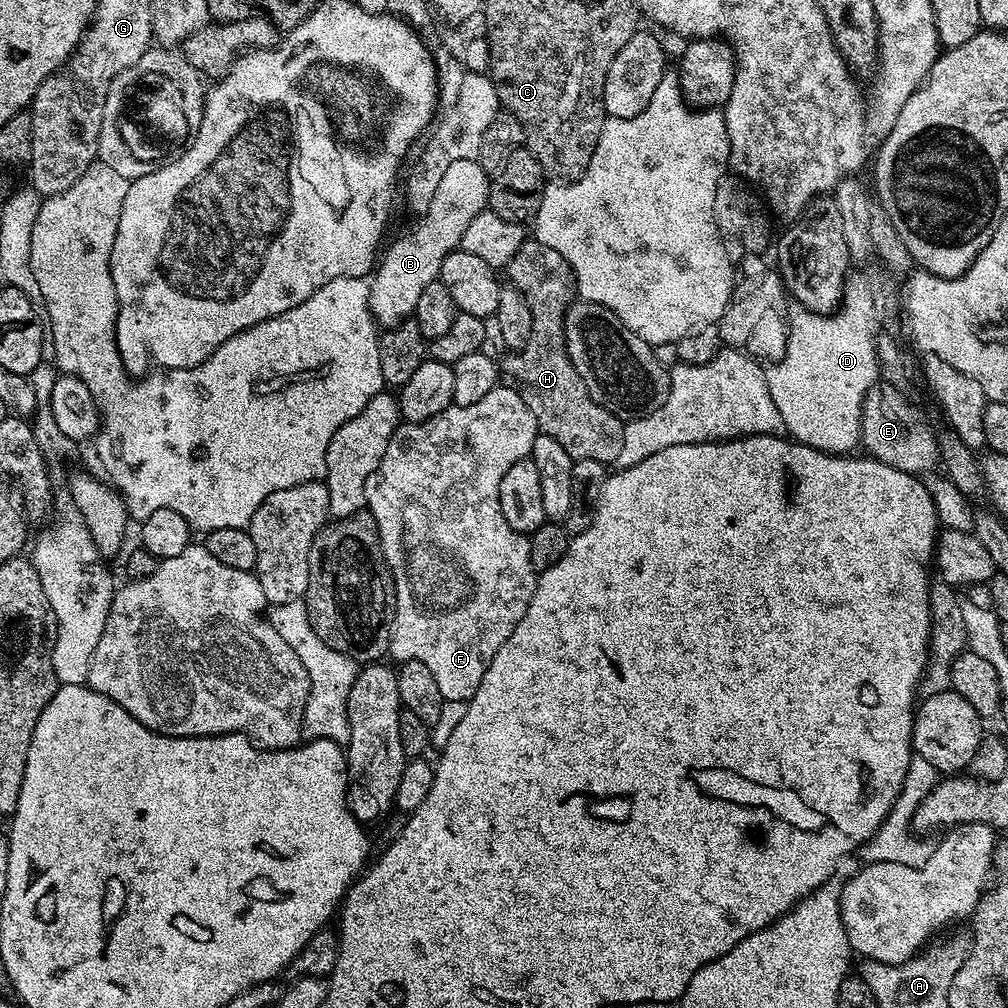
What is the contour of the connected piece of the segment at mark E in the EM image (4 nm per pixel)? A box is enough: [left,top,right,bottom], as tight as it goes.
[860,382,940,473]

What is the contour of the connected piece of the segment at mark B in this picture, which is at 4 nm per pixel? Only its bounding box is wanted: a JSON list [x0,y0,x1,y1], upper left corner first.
[369,159,490,330]

